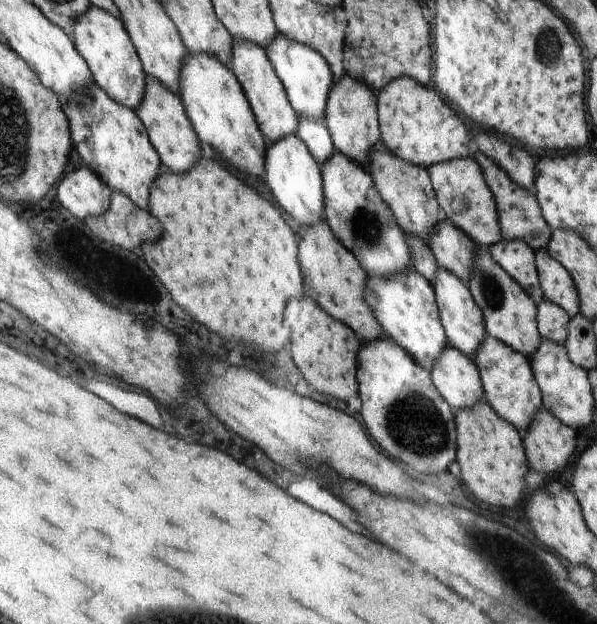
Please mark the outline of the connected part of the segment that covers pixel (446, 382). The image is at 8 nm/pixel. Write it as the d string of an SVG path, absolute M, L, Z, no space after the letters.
M448 344L429 372L433 376L435 387L454 413L462 410L462 407L474 406L477 400L484 397L479 370L473 358L457 350L455 346Z

